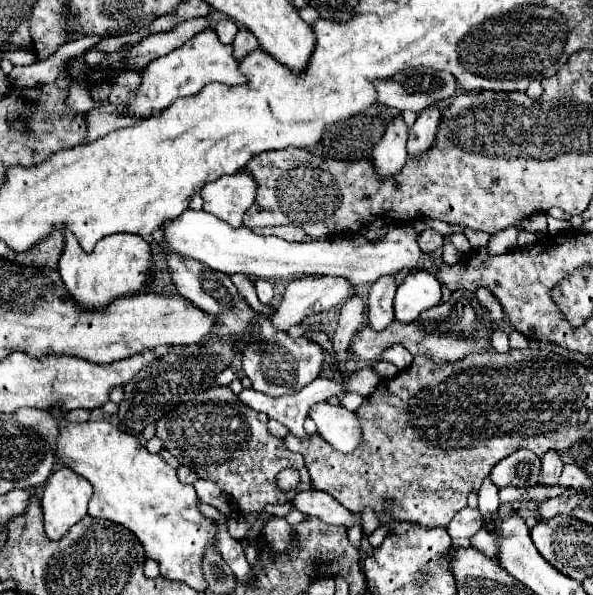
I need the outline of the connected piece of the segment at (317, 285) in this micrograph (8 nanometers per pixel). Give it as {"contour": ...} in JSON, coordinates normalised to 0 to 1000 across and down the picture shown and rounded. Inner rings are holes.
{"contour":[[[508,466],[508,469],[494,469],[481,486],[481,496],[477,496],[470,519],[454,526],[450,536],[457,539],[457,546],[467,556],[484,556],[494,546],[508,546],[524,529],[555,523],[555,519],[582,509],[585,499],[589,499],[589,489],[592,489],[592,479],[578,466]]]}

